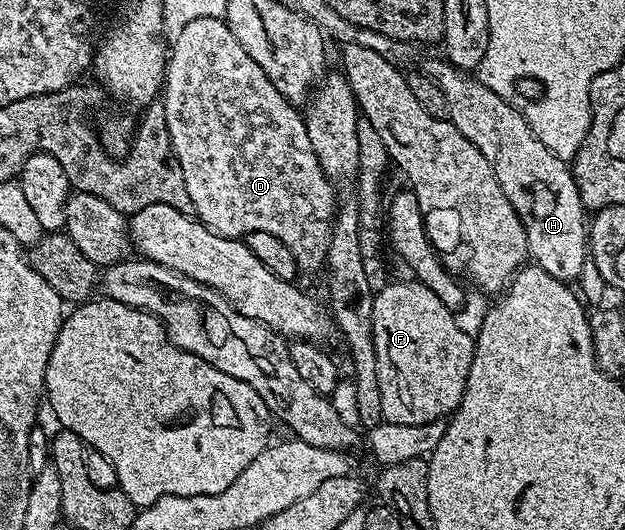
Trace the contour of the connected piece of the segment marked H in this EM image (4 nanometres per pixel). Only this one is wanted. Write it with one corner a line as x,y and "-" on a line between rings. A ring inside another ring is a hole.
437,58
422,66
423,73
442,88
442,96
446,96
448,105
448,121
455,124
458,132
462,132
462,136
466,136
466,140
470,140
470,144
474,144
474,148
478,148
494,168
494,176
498,184
502,184
506,200
514,204
526,228
531,261
550,272
550,276
569,284
575,283
584,265
589,265
590,251
586,208
580,199
571,165
554,156
554,152
534,136
523,113
517,107
515,110
505,95
490,92
490,88
481,84
479,77

